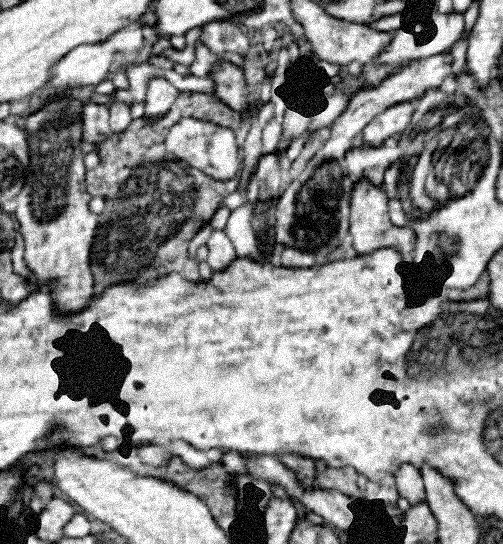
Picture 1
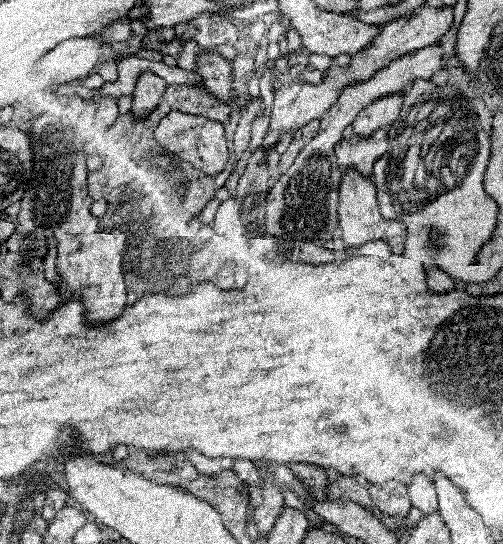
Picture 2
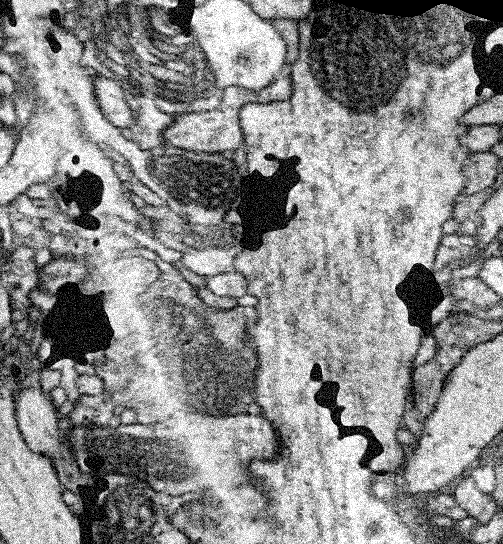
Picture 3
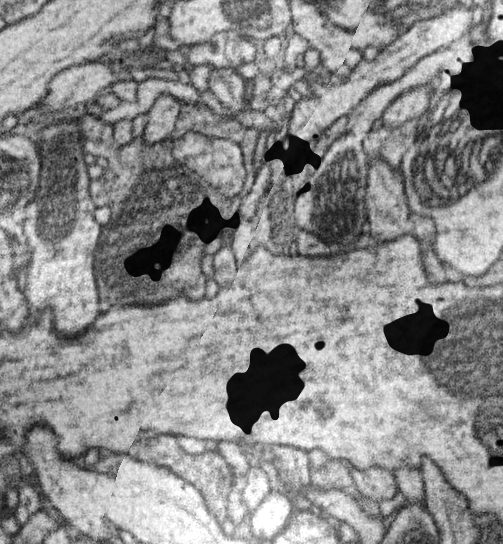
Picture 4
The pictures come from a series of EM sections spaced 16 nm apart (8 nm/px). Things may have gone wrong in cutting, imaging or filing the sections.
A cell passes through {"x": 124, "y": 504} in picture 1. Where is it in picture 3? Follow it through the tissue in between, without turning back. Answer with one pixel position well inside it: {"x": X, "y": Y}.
{"x": 493, "y": 380}

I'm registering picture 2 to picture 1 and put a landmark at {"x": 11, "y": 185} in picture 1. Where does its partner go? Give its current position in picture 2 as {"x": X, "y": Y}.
{"x": 13, "y": 189}

